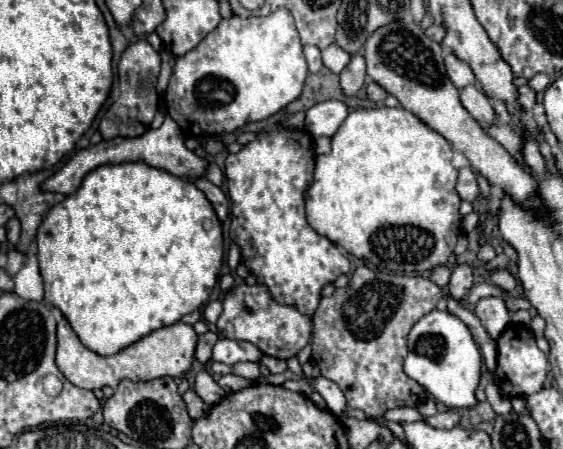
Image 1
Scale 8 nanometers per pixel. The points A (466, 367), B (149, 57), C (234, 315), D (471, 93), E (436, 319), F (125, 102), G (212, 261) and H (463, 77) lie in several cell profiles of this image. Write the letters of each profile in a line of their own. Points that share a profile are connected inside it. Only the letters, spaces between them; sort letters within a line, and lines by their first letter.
A E
B F
C
D
G
H

